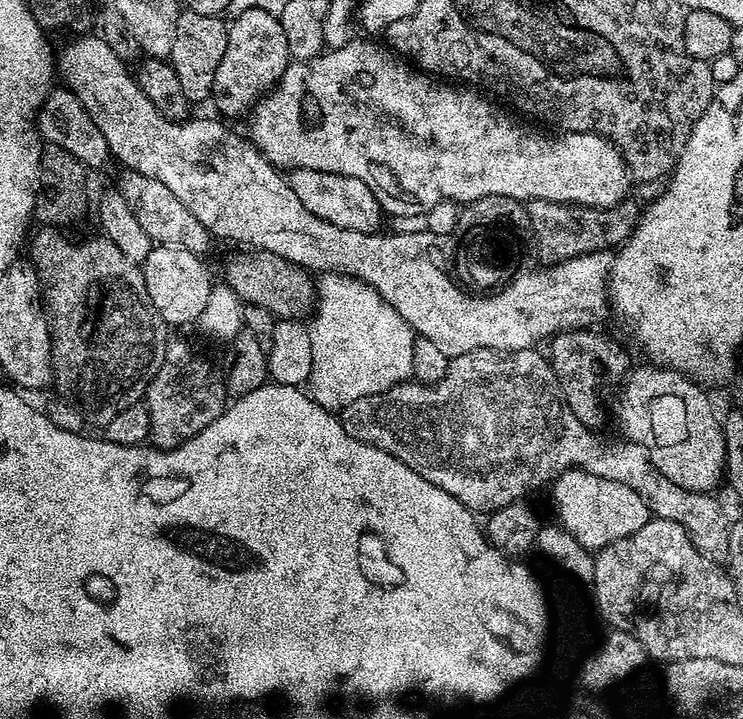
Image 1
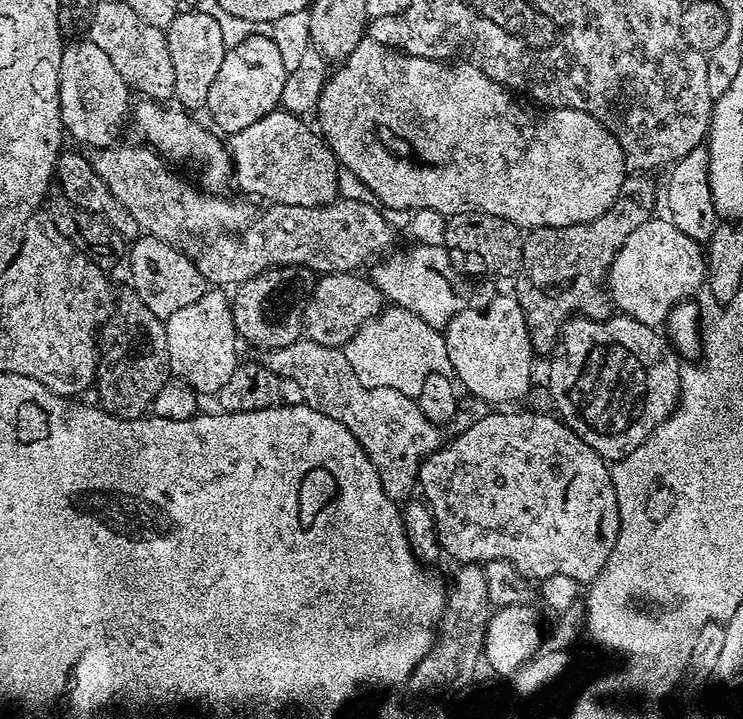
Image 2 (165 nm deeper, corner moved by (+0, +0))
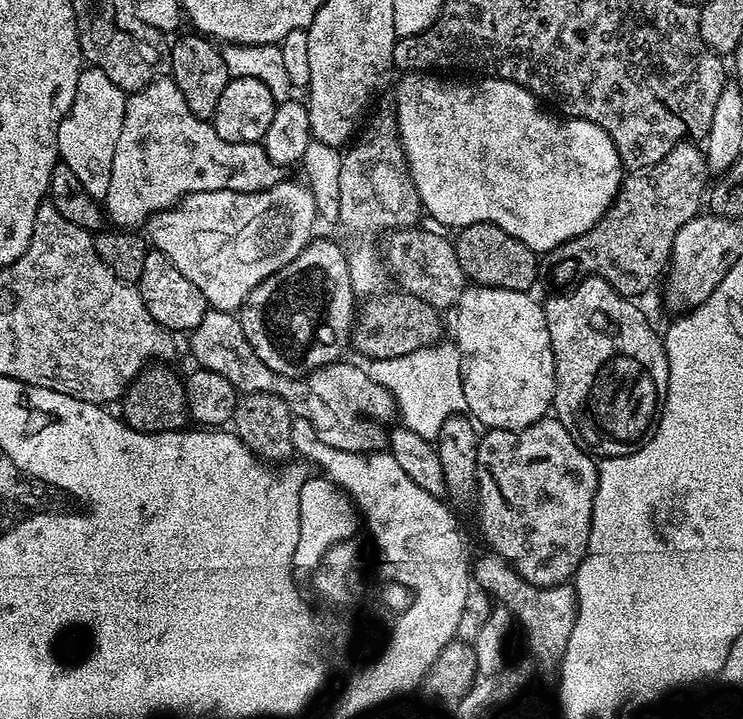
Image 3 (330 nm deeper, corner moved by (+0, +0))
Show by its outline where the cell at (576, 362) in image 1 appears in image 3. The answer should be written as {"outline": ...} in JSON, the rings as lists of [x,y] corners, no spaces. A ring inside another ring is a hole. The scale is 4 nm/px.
{"outline":[[[699,143],[676,144],[674,150],[670,154],[666,154],[666,158],[662,158],[662,162],[658,162],[643,174],[636,174],[628,178],[632,180],[625,179],[621,183],[615,200],[612,201],[608,211],[604,213],[604,217],[598,223],[590,226],[590,230],[586,230],[586,234],[578,234],[547,253],[548,272],[552,275],[553,282],[571,285],[573,282],[583,280],[585,276],[601,276],[606,282],[610,282],[610,286],[614,286],[614,290],[618,290],[620,296],[640,298],[640,295],[659,276],[661,279],[669,267],[672,243],[678,230],[682,230],[682,226],[686,226],[686,222],[690,222],[690,218],[701,215],[702,205],[706,200],[706,189],[710,184],[710,171],[701,145],[696,144]]]}

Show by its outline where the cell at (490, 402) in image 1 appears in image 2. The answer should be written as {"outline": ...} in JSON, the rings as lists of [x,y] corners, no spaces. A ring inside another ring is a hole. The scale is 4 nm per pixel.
{"outline":[[[301,338],[285,348],[265,351],[262,363],[281,378],[287,377],[287,372],[292,372],[293,382],[300,387],[300,392],[304,395],[301,396],[303,403],[326,414],[326,418],[334,418],[334,422],[342,422],[342,426],[346,426],[346,430],[350,430],[350,434],[354,434],[354,438],[362,446],[362,450],[368,455],[370,462],[374,462],[382,486],[391,500],[400,502],[403,496],[417,491],[420,464],[428,456],[433,456],[435,452],[441,451],[442,443],[440,444],[441,429],[427,420],[426,415],[413,397],[389,388],[366,387],[358,378],[358,374],[354,374],[348,361],[347,351],[339,348],[327,348],[307,338]]]}

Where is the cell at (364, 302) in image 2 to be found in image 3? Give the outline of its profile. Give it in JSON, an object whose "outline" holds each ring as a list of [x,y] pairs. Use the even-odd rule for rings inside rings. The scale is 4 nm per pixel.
{"outline":[[[391,290],[385,291],[383,294],[377,294],[371,298],[365,299],[362,304],[362,312],[364,308],[364,321],[361,322],[360,325],[357,326],[356,332],[351,333],[350,340],[354,345],[357,344],[358,347],[361,348],[362,351],[368,355],[367,359],[369,361],[373,360],[385,360],[386,358],[398,358],[402,354],[410,354],[414,350],[418,350],[419,348],[428,348],[431,344],[437,343],[441,339],[440,336],[440,316],[442,316],[441,309],[435,308],[434,306],[430,306],[430,302],[422,302],[422,298],[418,298],[417,296],[411,296],[409,292],[403,290],[395,290],[396,292],[391,292]]]}

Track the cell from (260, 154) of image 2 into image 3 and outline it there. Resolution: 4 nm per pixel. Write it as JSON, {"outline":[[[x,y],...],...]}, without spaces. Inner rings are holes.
{"outline":[[[161,78],[127,97],[121,133],[114,150],[110,188],[102,199],[102,207],[117,229],[136,230],[139,224],[140,227],[147,225],[152,217],[179,205],[184,197],[195,192],[261,192],[279,184],[281,179],[282,168],[267,156],[263,143],[235,144],[218,138],[211,123],[195,116],[190,106],[186,106],[186,98],[182,98],[182,90],[178,90],[176,83],[170,78]]]}

